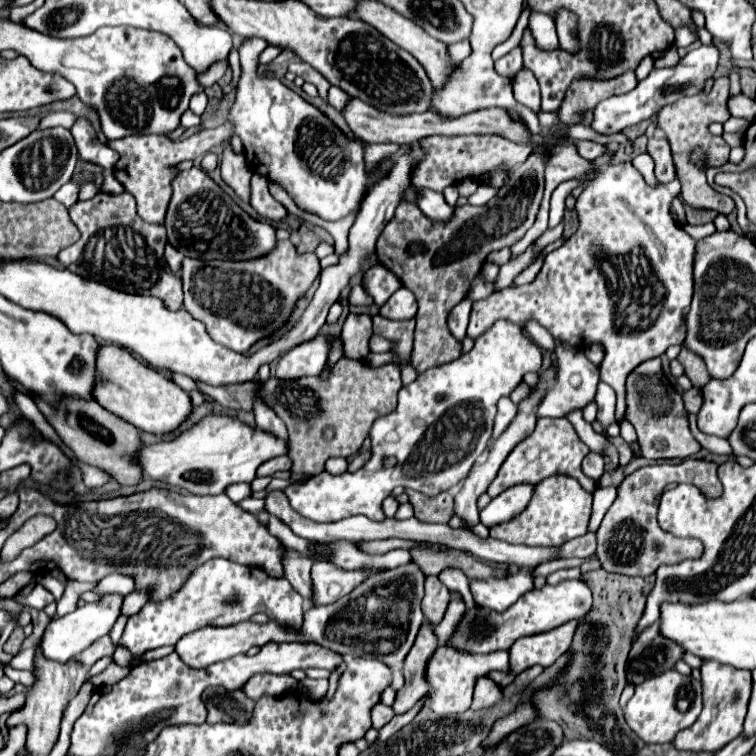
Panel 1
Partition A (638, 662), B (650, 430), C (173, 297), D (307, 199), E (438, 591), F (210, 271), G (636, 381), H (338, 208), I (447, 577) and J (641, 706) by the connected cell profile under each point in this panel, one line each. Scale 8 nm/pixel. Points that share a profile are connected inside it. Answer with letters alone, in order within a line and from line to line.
A
B G
C
D H
E
F
I
J

